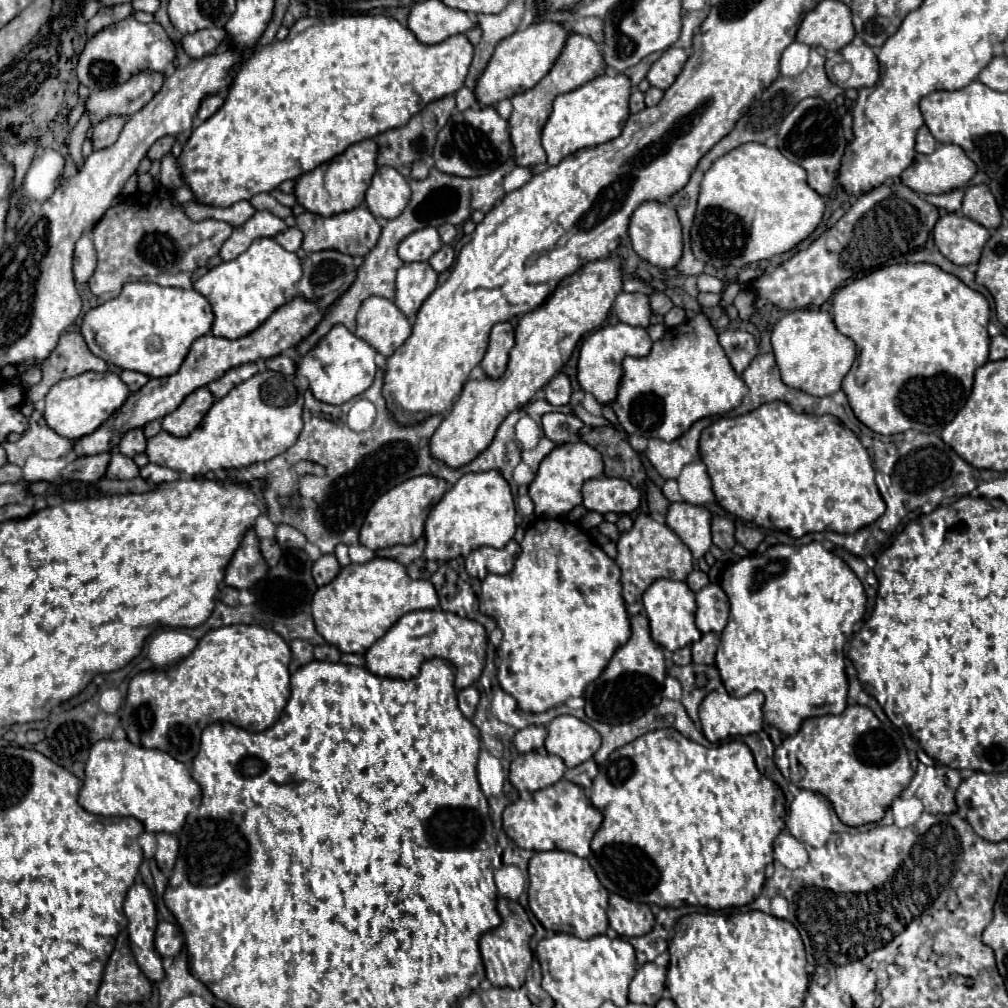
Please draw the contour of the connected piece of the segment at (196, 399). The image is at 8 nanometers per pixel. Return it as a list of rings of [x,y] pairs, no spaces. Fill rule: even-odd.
[[[206,387],[196,389],[182,401],[182,405],[176,411],[172,411],[162,419],[162,429],[166,433],[172,433],[174,437],[190,435],[200,425],[212,403],[214,395]]]

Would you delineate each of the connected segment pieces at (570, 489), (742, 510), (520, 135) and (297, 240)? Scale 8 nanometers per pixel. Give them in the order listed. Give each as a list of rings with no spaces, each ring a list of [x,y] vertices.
[[[576,441],[576,443],[566,443],[554,447],[546,459],[542,459],[538,473],[528,489],[530,499],[534,501],[536,515],[548,517],[548,519],[564,519],[576,505],[582,503],[582,485],[588,479],[596,479],[604,475],[604,465],[602,465],[602,455],[594,451],[588,443]]]
[[[782,401],[764,403],[746,415],[732,419],[722,417],[708,425],[700,437],[699,452],[712,479],[718,505],[730,515],[754,521],[764,529],[780,529],[790,537],[802,537],[806,533],[826,529],[836,533],[854,533],[874,523],[886,511],[874,483],[874,467],[868,451],[834,415],[794,413],[790,405]]]
[[[572,33],[568,37],[568,43],[566,43],[562,55],[554,63],[552,71],[536,87],[512,97],[514,111],[508,119],[508,127],[510,127],[510,141],[514,145],[514,161],[518,167],[536,167],[540,163],[546,163],[546,153],[540,143],[540,137],[542,137],[542,127],[544,127],[546,119],[550,117],[552,101],[558,95],[578,89],[580,85],[604,75],[604,71],[606,71],[606,63],[602,59],[602,53],[598,51],[598,45],[590,37]]]
[[[290,227],[282,233],[278,233],[274,237],[286,251],[296,251],[302,245],[302,231],[298,231],[298,227]]]

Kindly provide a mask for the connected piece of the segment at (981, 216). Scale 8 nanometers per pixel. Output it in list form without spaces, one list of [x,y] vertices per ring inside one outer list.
[[[984,183],[968,187],[964,201],[962,201],[962,213],[966,217],[970,217],[972,221],[984,225],[986,229],[994,229],[1002,221],[996,199],[990,193],[988,185],[984,185]]]

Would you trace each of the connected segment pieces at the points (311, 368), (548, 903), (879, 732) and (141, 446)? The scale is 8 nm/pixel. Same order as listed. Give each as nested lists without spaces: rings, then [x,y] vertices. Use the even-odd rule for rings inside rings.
[[[336,325],[316,345],[314,351],[298,359],[298,375],[308,377],[310,391],[314,393],[316,399],[330,405],[342,405],[354,399],[356,395],[364,393],[372,385],[374,375],[376,375],[374,357],[376,357],[376,351],[366,341],[352,335],[344,325]]]
[[[542,851],[534,853],[528,863],[528,902],[536,919],[544,929],[564,931],[580,939],[604,935],[608,929],[608,897],[598,877],[586,859],[568,851]]]
[[[848,705],[840,715],[806,719],[796,735],[784,738],[775,748],[774,762],[786,781],[828,797],[840,821],[852,827],[880,821],[890,803],[914,777],[902,737],[894,729],[886,729],[864,705]],[[792,751],[796,751],[796,755]]]
[[[134,429],[134,431],[124,433],[124,435],[122,435],[122,441],[120,441],[120,445],[118,445],[118,449],[120,449],[122,455],[132,457],[132,459],[134,459],[136,455],[144,453],[144,449],[146,449],[146,437],[144,437],[142,429]]]

